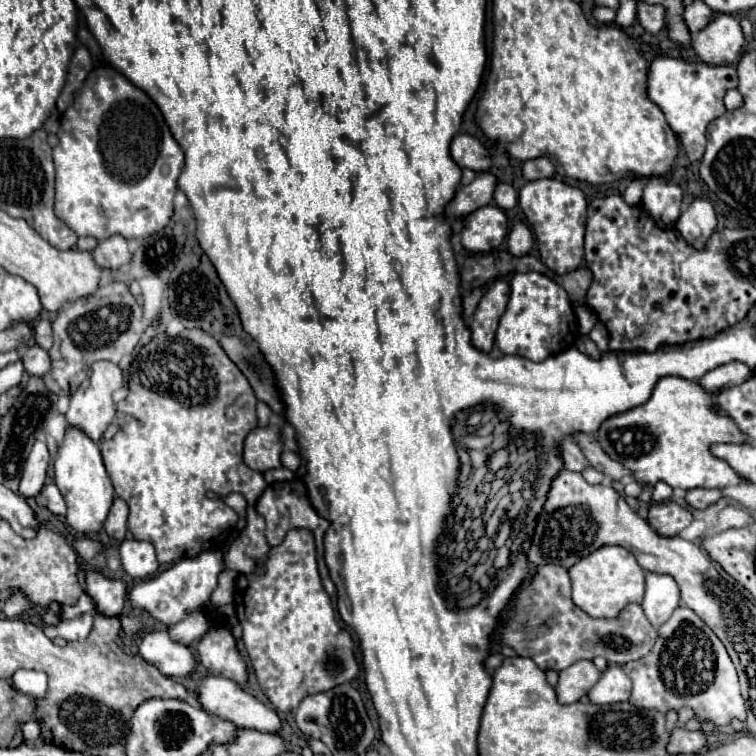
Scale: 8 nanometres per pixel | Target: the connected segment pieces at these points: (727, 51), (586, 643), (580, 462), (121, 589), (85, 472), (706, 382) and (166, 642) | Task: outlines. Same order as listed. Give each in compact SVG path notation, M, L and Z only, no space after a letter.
M715 15L693 39L693 49L707 65L731 65L739 59L745 37L733 15Z
M545 565L535 569L529 587L515 595L515 607L505 611L503 641L521 657L531 657L543 671L561 671L579 659L605 657L609 663L625 665L647 655L657 641L657 629L645 619L639 605L627 605L615 619L593 619L571 601L571 579L565 567Z
M565 439L561 443L561 457L565 461L565 469L569 471L583 471L585 467L589 467L589 463L585 463L585 455L581 451L581 447L577 447L577 443L573 443L573 439Z
M87 571L85 583L87 583L87 593L93 597L99 613L103 615L121 613L127 595L127 585L123 581L113 581L97 571Z
M75 427L67 429L63 441L59 443L59 455L55 459L55 485L59 487L67 503L67 523L81 535L97 537L109 515L115 493L111 479L103 467L97 443L93 443Z
M725 363L725 365L709 371L709 375L703 375L699 379L699 383L711 393L719 393L727 387L745 383L745 379L749 379L751 373L753 371L749 367L745 367L745 363Z
M155 629L145 633L139 645L139 655L167 677L183 679L189 677L197 667L193 647L173 641L167 629Z

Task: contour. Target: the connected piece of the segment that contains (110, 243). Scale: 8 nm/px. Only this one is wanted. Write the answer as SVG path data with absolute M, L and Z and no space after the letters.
M113 235L99 241L97 247L93 249L93 257L99 267L107 267L107 269L117 269L131 261L127 241L121 235Z

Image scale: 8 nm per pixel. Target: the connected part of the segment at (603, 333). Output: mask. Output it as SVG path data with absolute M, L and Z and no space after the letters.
M597 323L597 325L593 327L593 331L589 333L589 337L597 343L597 347L599 347L601 351L609 351L609 347L607 347L607 343L609 343L609 333L607 333L607 327L605 327L603 323Z

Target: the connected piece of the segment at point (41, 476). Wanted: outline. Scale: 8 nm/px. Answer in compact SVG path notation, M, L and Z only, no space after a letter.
M37 441L27 457L25 463L25 473L21 477L19 491L23 497L35 497L47 479L47 469L49 469L49 449L45 441Z

